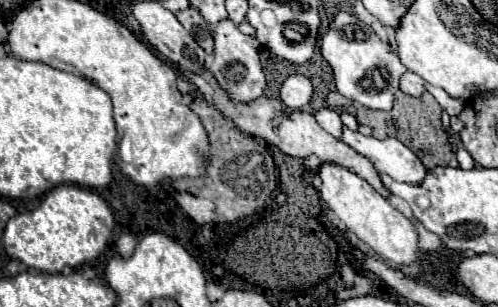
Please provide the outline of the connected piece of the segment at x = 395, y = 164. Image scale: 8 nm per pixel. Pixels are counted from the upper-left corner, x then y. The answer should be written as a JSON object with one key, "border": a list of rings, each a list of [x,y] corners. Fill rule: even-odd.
{"border":[[[343,127],[343,141],[351,145],[357,153],[367,157],[377,171],[387,173],[395,181],[419,185],[419,181],[423,181],[427,173],[419,157],[399,139],[379,141],[375,137],[365,137],[361,133],[353,133],[347,127]]]}

